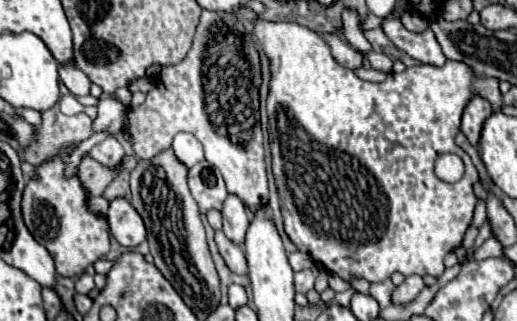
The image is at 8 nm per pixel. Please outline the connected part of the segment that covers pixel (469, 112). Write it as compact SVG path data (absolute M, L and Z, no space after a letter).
M475 95L475 97L469 101L469 105L467 105L465 113L463 113L461 131L465 133L465 137L469 139L469 143L471 143L473 147L479 145L483 123L485 123L485 119L487 119L491 113L493 113L493 111L491 111L491 105L489 105L489 101L485 101L483 97Z

